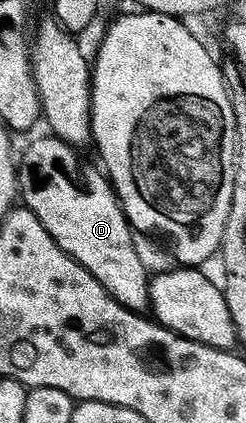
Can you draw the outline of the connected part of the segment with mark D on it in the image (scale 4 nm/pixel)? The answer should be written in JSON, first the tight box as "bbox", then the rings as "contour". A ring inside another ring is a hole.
{"bbox":[16,136,150,312],"contour":[[[55,136],[47,137],[28,143],[22,158],[20,154],[17,159],[16,186],[20,191],[21,201],[26,209],[31,210],[40,220],[40,224],[48,232],[48,236],[52,236],[54,243],[69,258],[78,261],[117,302],[135,312],[145,311],[150,305],[148,273],[146,274],[146,266],[134,247],[135,231],[126,221],[126,213],[118,203],[118,195],[110,185],[109,178],[97,165],[94,167],[81,162],[77,154],[79,151],[73,145],[62,142]]]}

